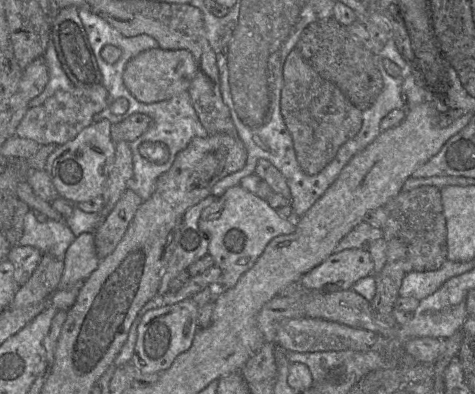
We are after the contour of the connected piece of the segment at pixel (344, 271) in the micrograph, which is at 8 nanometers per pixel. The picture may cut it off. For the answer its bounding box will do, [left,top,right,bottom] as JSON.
[298,248,373,291]

